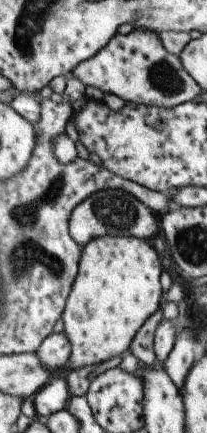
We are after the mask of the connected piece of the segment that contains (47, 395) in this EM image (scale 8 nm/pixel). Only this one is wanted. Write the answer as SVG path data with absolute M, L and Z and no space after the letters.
M57 375L49 379L49 383L32 398L37 416L49 417L64 410L67 408L70 395L66 378Z

